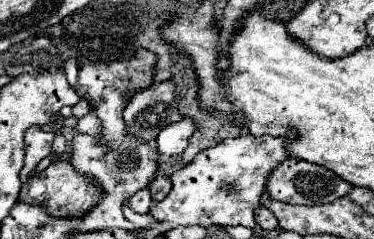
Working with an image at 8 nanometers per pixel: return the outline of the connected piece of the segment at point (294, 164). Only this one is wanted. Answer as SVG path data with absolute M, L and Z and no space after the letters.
M286 158L284 162L276 166L276 170L272 170L272 176L268 176L266 180L266 192L270 194L272 200L280 200L288 204L304 204L304 206L334 202L346 196L350 188L352 186L346 180L342 180L340 176L336 176L332 170L300 160L300 158Z

